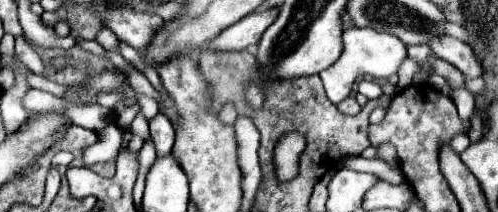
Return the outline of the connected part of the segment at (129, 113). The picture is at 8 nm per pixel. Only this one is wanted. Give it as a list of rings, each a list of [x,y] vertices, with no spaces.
[[[136,102],[133,106],[126,108],[117,118],[117,125],[123,130],[129,130],[136,115],[140,112],[140,106]]]

